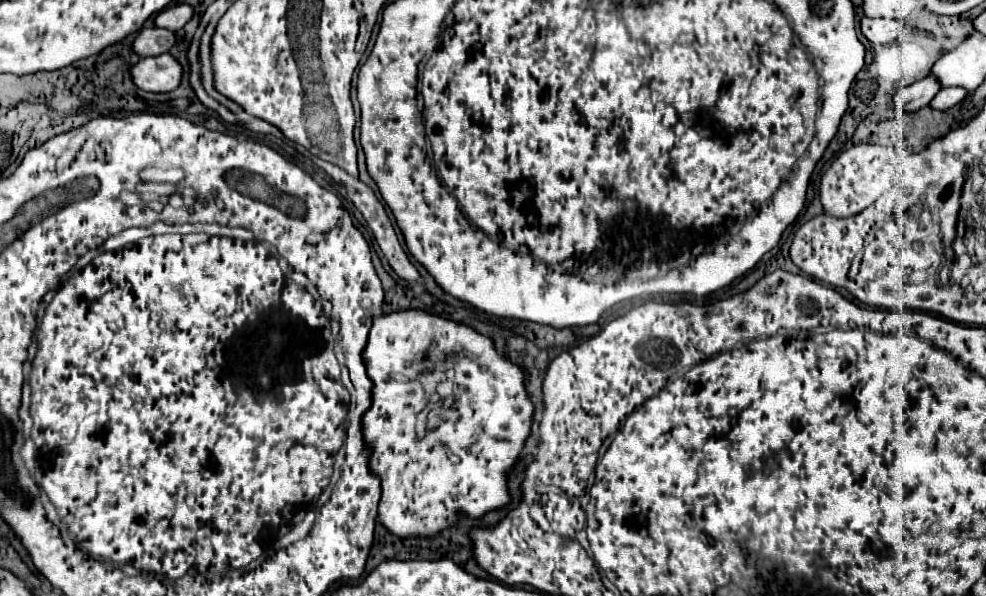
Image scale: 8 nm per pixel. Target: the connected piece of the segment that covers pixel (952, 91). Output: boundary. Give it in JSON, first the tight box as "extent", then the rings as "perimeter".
{"extent":[930,87,968,111],"perimeter":[[[944,87],[944,89],[930,101],[930,107],[932,107],[932,109],[938,109],[938,111],[944,111],[944,109],[950,109],[950,107],[958,105],[966,95],[968,95],[968,91],[966,91],[964,87]]]}

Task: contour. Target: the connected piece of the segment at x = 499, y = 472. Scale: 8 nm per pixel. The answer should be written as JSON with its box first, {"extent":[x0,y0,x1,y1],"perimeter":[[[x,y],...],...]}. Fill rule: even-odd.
{"extent":[362,309,536,539],"perimeter":[[[420,309],[374,317],[370,339],[364,349],[364,363],[374,386],[372,405],[362,415],[362,433],[366,447],[372,449],[368,459],[370,471],[382,485],[378,521],[394,537],[414,539],[438,535],[448,525],[456,525],[462,515],[482,519],[486,513],[504,507],[510,499],[508,475],[524,455],[536,411],[526,389],[526,371],[522,371],[518,363],[510,363],[510,359],[498,355],[490,337]],[[448,369],[454,371],[454,393],[444,403],[448,407],[436,411],[436,425],[428,423],[424,437],[420,437],[416,431],[418,413],[434,399],[436,385],[446,377]]]}

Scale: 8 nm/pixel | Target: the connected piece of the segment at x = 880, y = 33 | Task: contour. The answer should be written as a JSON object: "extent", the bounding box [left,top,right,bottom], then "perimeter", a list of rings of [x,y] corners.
{"extent":[860,17,904,45],"perimeter":[[[862,17],[860,27],[868,41],[880,45],[896,41],[904,29],[896,19],[870,19],[870,17]]]}

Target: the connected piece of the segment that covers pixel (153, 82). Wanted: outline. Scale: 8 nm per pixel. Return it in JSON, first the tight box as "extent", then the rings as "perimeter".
{"extent":[132,53,182,93],"perimeter":[[[166,53],[158,57],[144,57],[132,67],[132,79],[134,83],[152,93],[168,93],[180,87],[182,81],[182,65],[180,61]]]}

